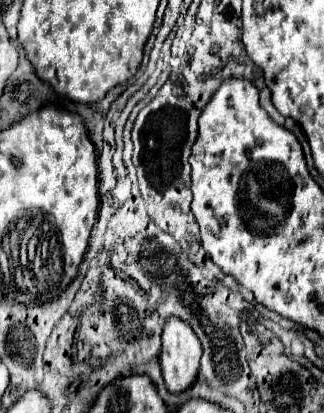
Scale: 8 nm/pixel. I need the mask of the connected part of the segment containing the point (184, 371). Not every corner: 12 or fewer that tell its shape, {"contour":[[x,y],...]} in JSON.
{"contour":[[169,318],[159,354],[165,386],[181,394],[197,380],[201,344]]}

